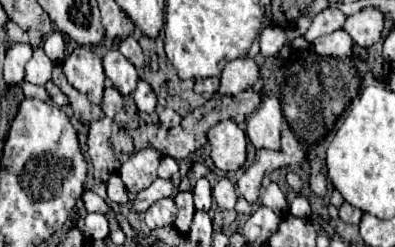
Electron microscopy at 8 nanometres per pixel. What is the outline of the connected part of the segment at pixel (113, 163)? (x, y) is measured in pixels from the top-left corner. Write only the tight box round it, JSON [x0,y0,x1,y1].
[88,119,122,183]

